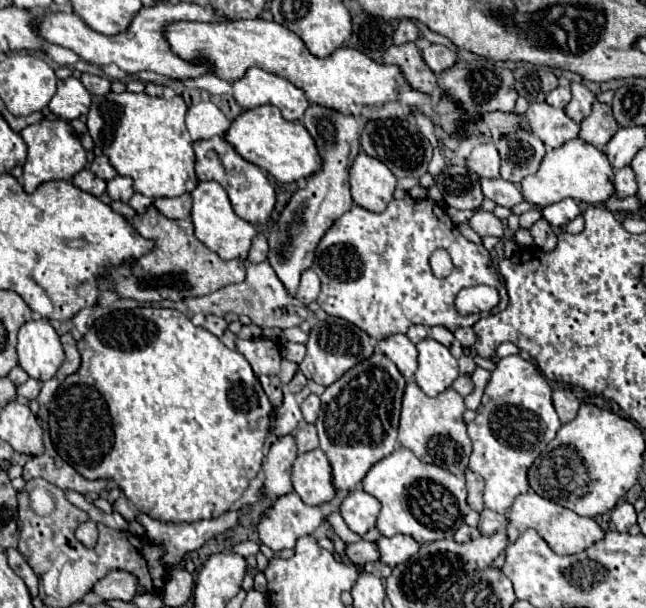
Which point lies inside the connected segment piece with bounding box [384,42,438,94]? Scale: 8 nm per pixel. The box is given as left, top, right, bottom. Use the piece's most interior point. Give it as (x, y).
(407, 56)

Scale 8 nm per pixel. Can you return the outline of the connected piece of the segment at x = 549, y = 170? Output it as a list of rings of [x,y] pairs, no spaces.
[[[576,138],[560,148],[550,150],[544,156],[538,172],[524,178],[520,188],[524,190],[524,200],[538,206],[548,206],[564,198],[574,198],[584,204],[604,204],[610,196],[614,196],[614,168],[602,150]]]

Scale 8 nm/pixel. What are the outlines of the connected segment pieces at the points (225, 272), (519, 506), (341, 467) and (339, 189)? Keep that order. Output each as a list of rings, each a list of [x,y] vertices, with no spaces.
[[[154,204],[146,208],[144,214],[136,214],[132,226],[144,236],[156,240],[152,254],[140,258],[132,266],[118,266],[108,270],[108,276],[100,280],[100,290],[114,290],[124,298],[140,302],[158,302],[158,300],[182,300],[188,296],[204,296],[222,286],[244,282],[246,268],[240,260],[222,260],[216,252],[204,246],[194,232],[190,218],[170,220],[156,210]]]
[[[534,490],[520,494],[512,506],[512,512],[508,516],[508,538],[510,538],[510,542],[514,542],[528,528],[534,528],[548,542],[548,546],[560,556],[580,554],[604,538],[604,530],[600,528],[600,524],[594,518],[578,516],[576,512],[572,512],[560,504],[554,504],[552,500],[538,496]]]
[[[374,350],[370,358],[350,368],[320,396],[322,410],[316,420],[316,428],[320,436],[320,448],[332,466],[332,484],[338,494],[354,490],[376,462],[396,450],[398,432],[392,424],[392,418],[400,416],[404,388],[406,380],[396,364],[380,350]]]
[[[312,104],[304,114],[302,124],[306,126],[306,130],[310,132],[310,136],[316,142],[322,166],[318,172],[314,172],[306,178],[304,188],[298,188],[292,194],[292,198],[288,200],[288,204],[280,212],[280,218],[276,220],[276,224],[270,228],[270,234],[268,234],[268,246],[270,246],[268,262],[274,268],[276,276],[284,282],[284,286],[288,288],[290,294],[294,294],[298,288],[300,272],[310,268],[316,246],[322,240],[322,236],[354,204],[354,200],[350,196],[348,174],[350,174],[354,158],[360,150],[358,124],[356,124],[354,116],[344,116],[336,110]]]

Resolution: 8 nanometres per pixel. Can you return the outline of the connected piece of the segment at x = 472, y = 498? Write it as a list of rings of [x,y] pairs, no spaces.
[[[466,470],[466,486],[468,486],[468,506],[476,512],[484,510],[484,478],[480,474]]]

